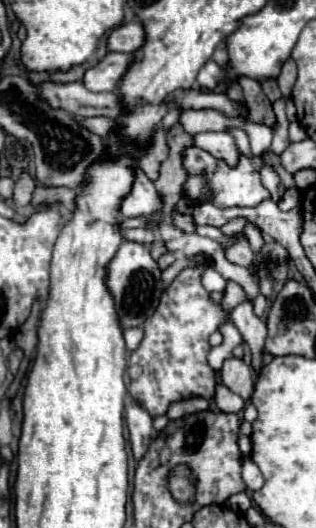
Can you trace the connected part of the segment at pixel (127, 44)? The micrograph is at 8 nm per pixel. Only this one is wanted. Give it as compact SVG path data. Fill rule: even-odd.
M133 20L129 24L123 24L115 28L107 40L109 50L113 52L137 52L145 44L145 28L141 20Z

